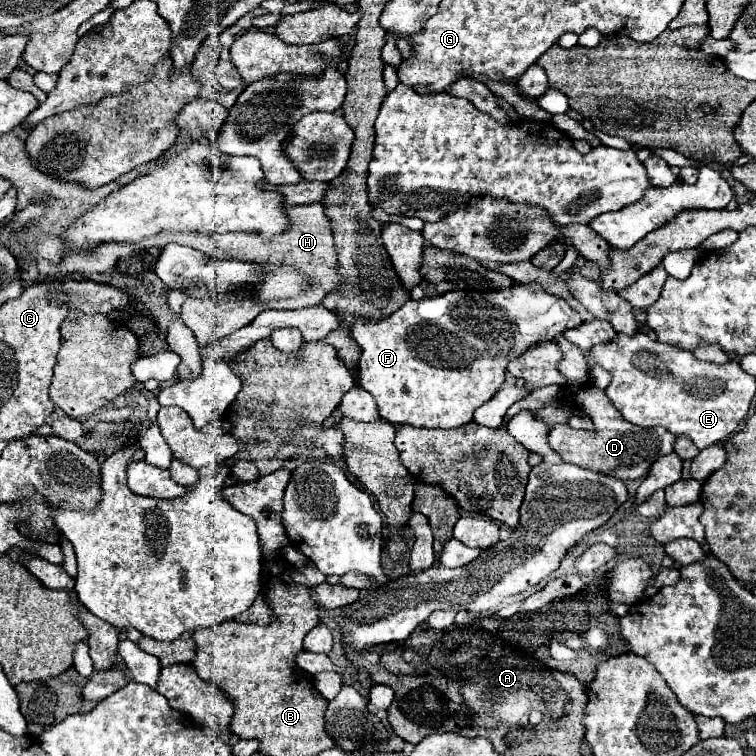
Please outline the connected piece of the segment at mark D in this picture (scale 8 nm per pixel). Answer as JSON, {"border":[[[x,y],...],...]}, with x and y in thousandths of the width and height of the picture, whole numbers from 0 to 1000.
{"border":[[[788,512],[770,513],[763,524],[761,533],[769,536],[770,541],[776,541],[787,569],[774,571],[774,569],[758,569],[747,561],[737,561],[726,571],[726,590],[745,606],[745,611],[755,611],[771,619],[782,619],[787,624],[798,624],[821,635],[835,635],[835,632],[851,632],[856,630],[861,614],[880,601],[890,598],[893,577],[869,563],[869,566],[845,566],[824,556],[821,545],[808,534],[800,519]]]}

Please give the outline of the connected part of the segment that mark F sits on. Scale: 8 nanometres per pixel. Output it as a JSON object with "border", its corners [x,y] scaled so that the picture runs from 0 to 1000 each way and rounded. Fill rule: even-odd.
{"border":[[[702,373],[702,376],[679,376],[673,381],[663,381],[660,386],[652,384],[652,386],[639,386],[627,382],[618,384],[602,384],[602,386],[591,386],[591,389],[581,389],[581,392],[573,392],[573,394],[557,394],[557,397],[541,397],[536,405],[530,405],[525,413],[520,413],[515,421],[509,423],[470,423],[467,426],[467,434],[464,434],[464,444],[475,452],[480,468],[478,468],[478,476],[475,476],[475,511],[480,516],[485,516],[499,537],[501,537],[501,545],[504,545],[504,553],[509,553],[512,558],[517,561],[544,561],[544,563],[557,563],[557,566],[604,566],[604,563],[612,563],[618,558],[626,556],[626,545],[639,537],[644,529],[649,529],[655,524],[655,519],[665,511],[668,505],[668,487],[676,476],[687,474],[692,466],[697,466],[700,460],[716,455],[716,452],[729,452],[734,450],[739,442],[745,442],[747,437],[753,434],[763,434],[769,429],[769,418],[747,399],[742,397],[739,392],[731,392],[726,386],[721,386],[713,376]]]}

